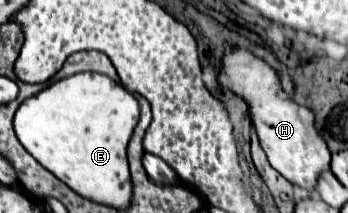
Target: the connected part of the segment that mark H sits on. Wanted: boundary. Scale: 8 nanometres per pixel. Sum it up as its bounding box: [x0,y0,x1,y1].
[217,47,331,191]

